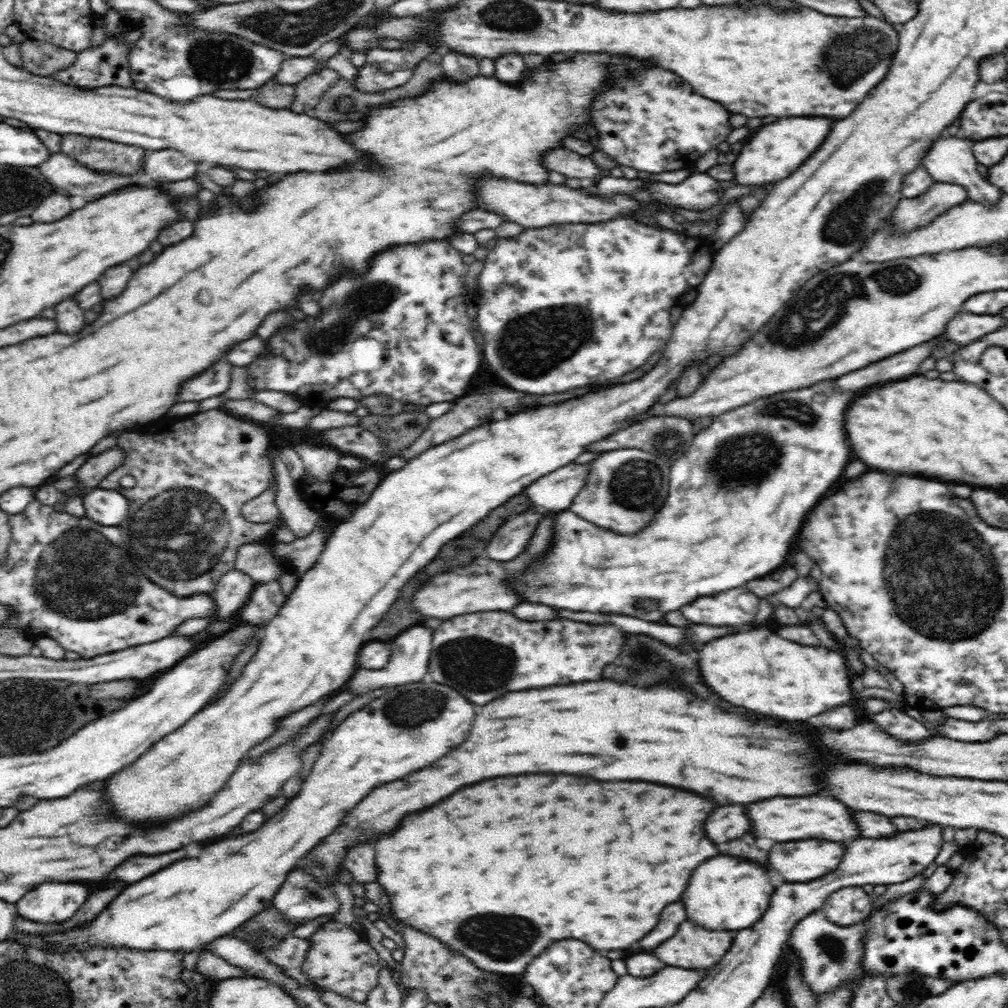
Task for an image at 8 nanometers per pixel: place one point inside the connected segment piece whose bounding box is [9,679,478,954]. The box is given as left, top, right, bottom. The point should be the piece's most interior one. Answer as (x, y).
(180, 909)

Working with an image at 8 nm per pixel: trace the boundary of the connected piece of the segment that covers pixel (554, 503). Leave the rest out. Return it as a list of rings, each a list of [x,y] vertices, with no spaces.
[[[568,464],[566,468],[558,468],[542,480],[536,480],[530,488],[525,488],[529,500],[538,509],[563,511],[570,508],[580,488],[588,480],[586,464]]]

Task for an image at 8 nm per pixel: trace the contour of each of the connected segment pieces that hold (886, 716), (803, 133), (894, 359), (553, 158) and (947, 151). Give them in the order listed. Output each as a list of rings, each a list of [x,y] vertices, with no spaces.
[[[888,708],[888,710],[882,710],[880,714],[874,714],[874,722],[878,726],[882,726],[884,732],[888,732],[900,740],[904,738],[908,742],[918,742],[932,734],[930,730],[924,730],[922,722],[914,720],[912,716],[908,716],[906,712],[900,712],[896,708]]]
[[[798,116],[798,118],[782,118],[774,124],[760,128],[754,138],[742,148],[734,166],[734,180],[730,186],[760,186],[766,182],[776,182],[790,176],[806,158],[810,158],[816,148],[824,142],[832,128],[834,120],[814,118],[814,116]]]
[[[938,334],[936,338],[928,340],[906,352],[894,354],[890,358],[884,358],[880,362],[874,362],[862,370],[850,372],[846,376],[840,376],[836,386],[842,390],[860,390],[870,384],[878,382],[892,382],[902,380],[908,376],[914,376],[920,368],[920,364],[931,357],[932,351],[937,349],[944,341],[950,341],[945,334]]]
[[[552,150],[544,158],[546,166],[554,172],[560,172],[568,178],[594,178],[600,174],[600,168],[588,156],[580,156],[572,150]]]
[[[940,138],[934,142],[926,158],[921,160],[923,167],[932,175],[937,183],[944,182],[956,184],[966,189],[967,199],[976,203],[982,203],[991,207],[1002,200],[1004,192],[1002,189],[988,183],[985,177],[978,170],[978,162],[972,156],[972,142],[974,140],[960,140],[960,138]]]

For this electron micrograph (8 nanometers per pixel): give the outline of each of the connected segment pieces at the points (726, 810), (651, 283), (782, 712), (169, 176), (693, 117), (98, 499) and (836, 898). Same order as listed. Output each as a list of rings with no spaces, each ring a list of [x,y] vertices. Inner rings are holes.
[[[742,804],[716,808],[706,818],[706,836],[716,844],[734,840],[734,838],[738,838],[738,836],[742,836],[746,832],[750,832],[750,820],[744,814]]]
[[[616,218],[604,224],[554,224],[544,228],[526,229],[524,233],[509,239],[497,240],[496,246],[483,260],[484,268],[478,278],[478,330],[484,336],[484,360],[494,368],[494,372],[514,390],[528,394],[554,394],[554,392],[572,392],[578,386],[592,384],[610,384],[625,374],[634,372],[646,364],[647,360],[666,346],[673,331],[674,316],[680,308],[680,298],[690,289],[698,289],[706,278],[712,264],[712,248],[694,248],[690,246],[692,238],[674,230],[654,228],[632,218]]]
[[[758,628],[712,640],[698,650],[702,680],[734,706],[786,720],[808,720],[852,700],[846,658],[826,648],[810,648]]]
[[[160,150],[152,152],[144,160],[144,168],[150,174],[150,178],[158,182],[178,182],[188,180],[196,174],[196,162],[188,160],[182,152],[174,150]]]
[[[664,68],[646,70],[636,80],[622,80],[592,106],[594,128],[610,134],[598,140],[602,152],[612,154],[622,166],[652,174],[680,170],[678,162],[698,160],[704,152],[718,148],[732,132],[728,118],[730,112],[720,102],[694,94],[688,82]]]
[[[94,489],[82,498],[86,518],[107,527],[118,527],[129,515],[128,499],[118,491]]]
[[[848,887],[833,892],[822,909],[829,922],[850,926],[864,920],[872,904],[873,898],[862,887]]]

